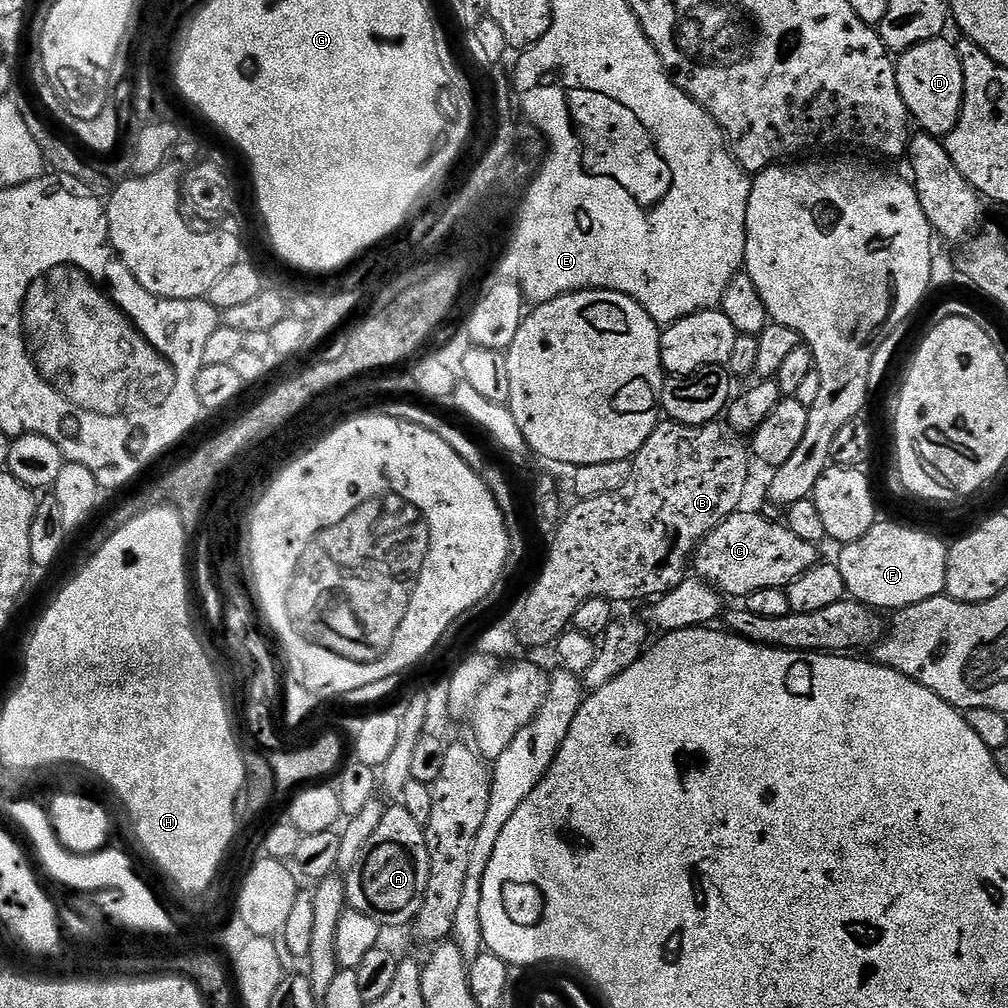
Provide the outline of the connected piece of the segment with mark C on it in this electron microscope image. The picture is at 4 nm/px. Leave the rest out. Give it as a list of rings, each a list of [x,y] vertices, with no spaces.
[[[741,510],[722,522],[700,543],[694,553],[694,568],[725,597],[747,596],[754,590],[787,589],[821,559],[817,545],[798,538],[783,523],[775,524],[756,512]]]

